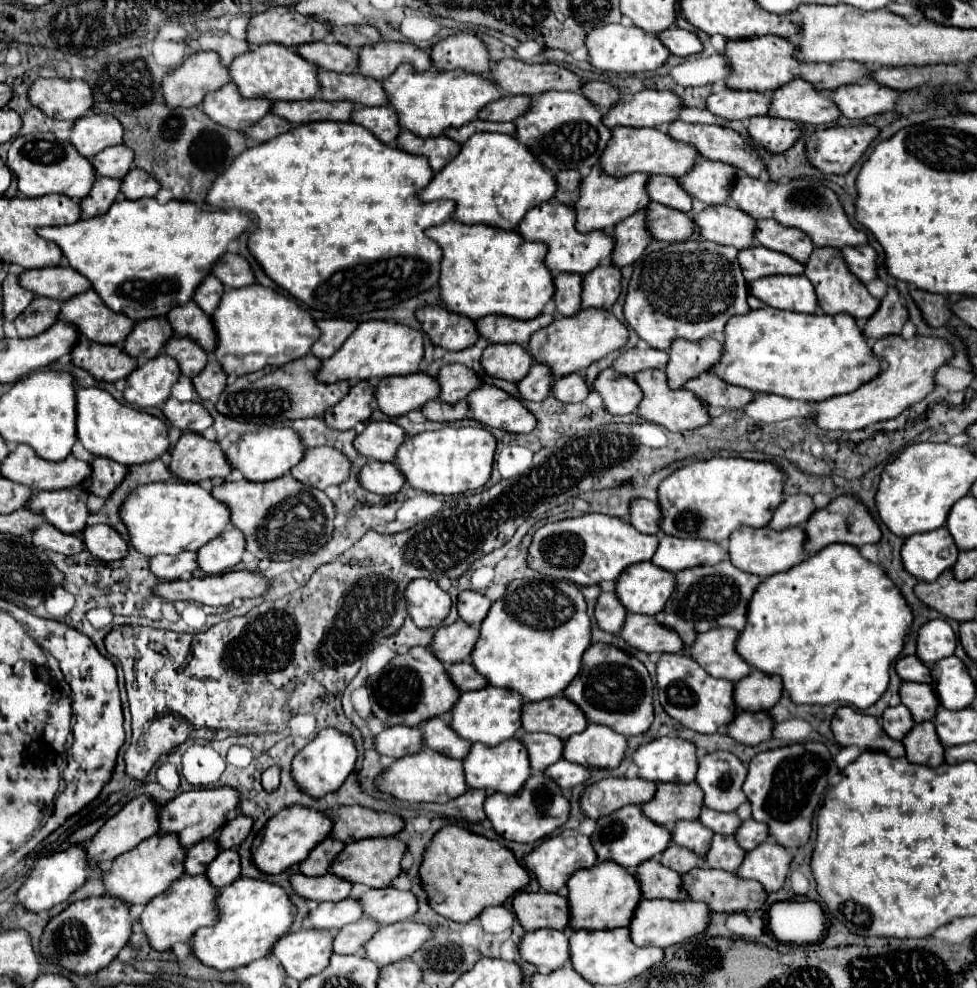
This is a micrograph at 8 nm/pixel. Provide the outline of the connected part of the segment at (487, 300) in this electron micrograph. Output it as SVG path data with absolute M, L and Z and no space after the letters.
M455 219L429 227L425 235L443 249L439 285L441 301L447 309L471 319L481 319L485 315L533 319L551 303L555 283L545 265L545 243L527 241L517 231L463 225Z

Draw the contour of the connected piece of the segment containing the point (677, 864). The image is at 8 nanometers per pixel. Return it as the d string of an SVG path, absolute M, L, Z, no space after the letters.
M671 843L657 859L661 865L667 865L669 869L675 869L681 875L689 873L693 867L705 867L705 857L699 857L693 851L679 847L675 843Z

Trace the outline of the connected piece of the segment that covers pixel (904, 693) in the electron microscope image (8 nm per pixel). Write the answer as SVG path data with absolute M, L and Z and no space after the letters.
M903 683L899 689L901 703L911 711L915 723L923 723L933 719L939 707L939 701L931 689L931 685L921 683Z

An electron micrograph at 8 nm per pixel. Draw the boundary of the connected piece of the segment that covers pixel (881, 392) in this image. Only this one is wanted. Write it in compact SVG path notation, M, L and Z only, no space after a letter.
M887 335L877 339L871 349L877 357L881 357L883 371L873 381L861 385L851 393L837 395L821 403L813 403L817 411L815 421L819 427L855 431L879 421L895 419L897 415L901 415L901 411L925 399L925 395L929 395L935 389L937 369L949 363L955 355L955 349L947 339L925 335L915 335L913 339L903 339L901 335Z

